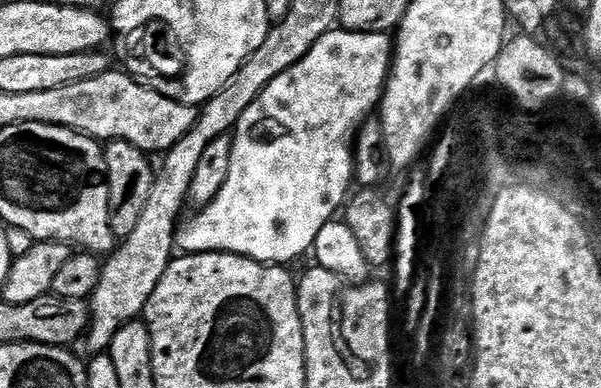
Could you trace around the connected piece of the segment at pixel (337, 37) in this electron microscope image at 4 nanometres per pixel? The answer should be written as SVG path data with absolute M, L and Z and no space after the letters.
M335 30L324 34L324 38L320 38L320 42L316 42L316 46L312 46L312 50L308 50L308 54L304 54L304 58L300 58L300 62L296 62L296 66L284 70L284 74L280 74L280 78L274 78L272 82L268 82L268 86L262 91L260 98L256 98L256 102L252 102L252 106L248 106L248 110L244 110L240 122L234 127L232 133L234 152L231 154L231 170L227 184L220 190L219 196L214 201L198 212L199 216L194 216L186 225L185 223L181 225L180 231L177 233L177 247L186 254L230 252L234 256L247 256L249 260L258 260L262 264L275 266L290 266L293 260L300 259L305 252L307 255L313 249L322 227L343 211L344 205L351 195L350 184L355 183L355 141L362 125L373 117L370 116L373 112L375 115L379 111L382 96L386 92L386 82L390 78L394 46L395 41L384 32L358 33Z

